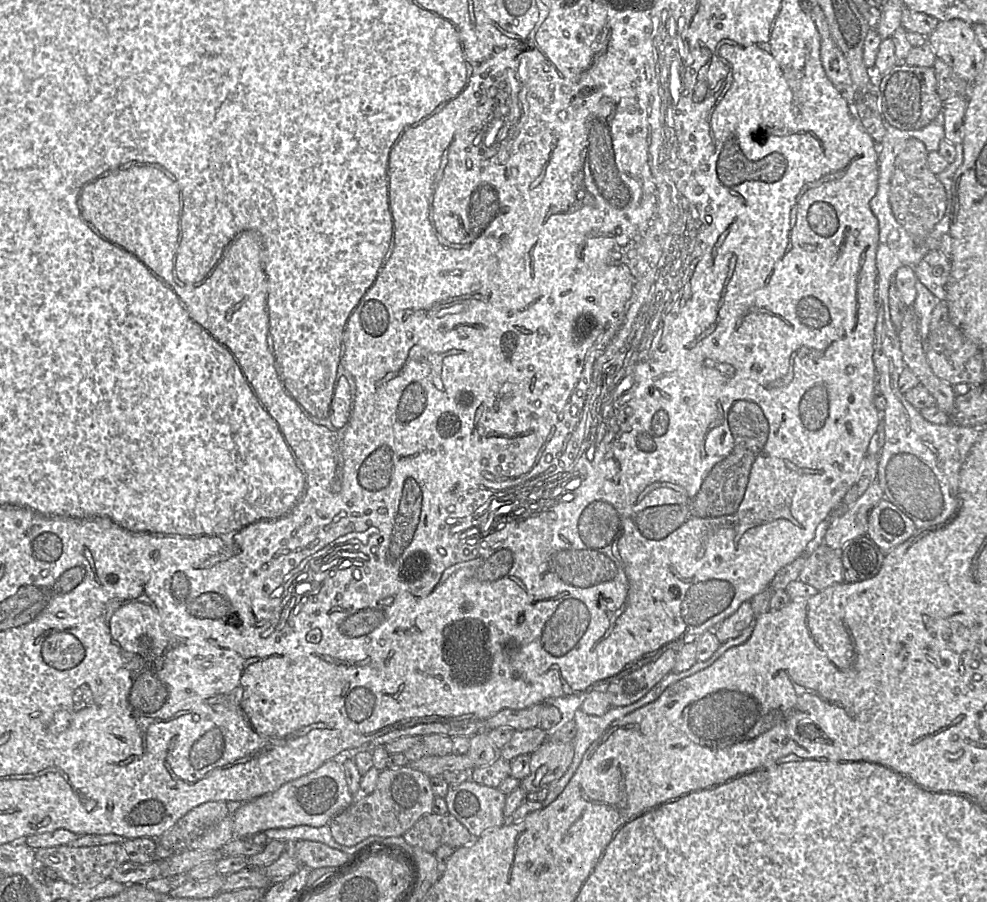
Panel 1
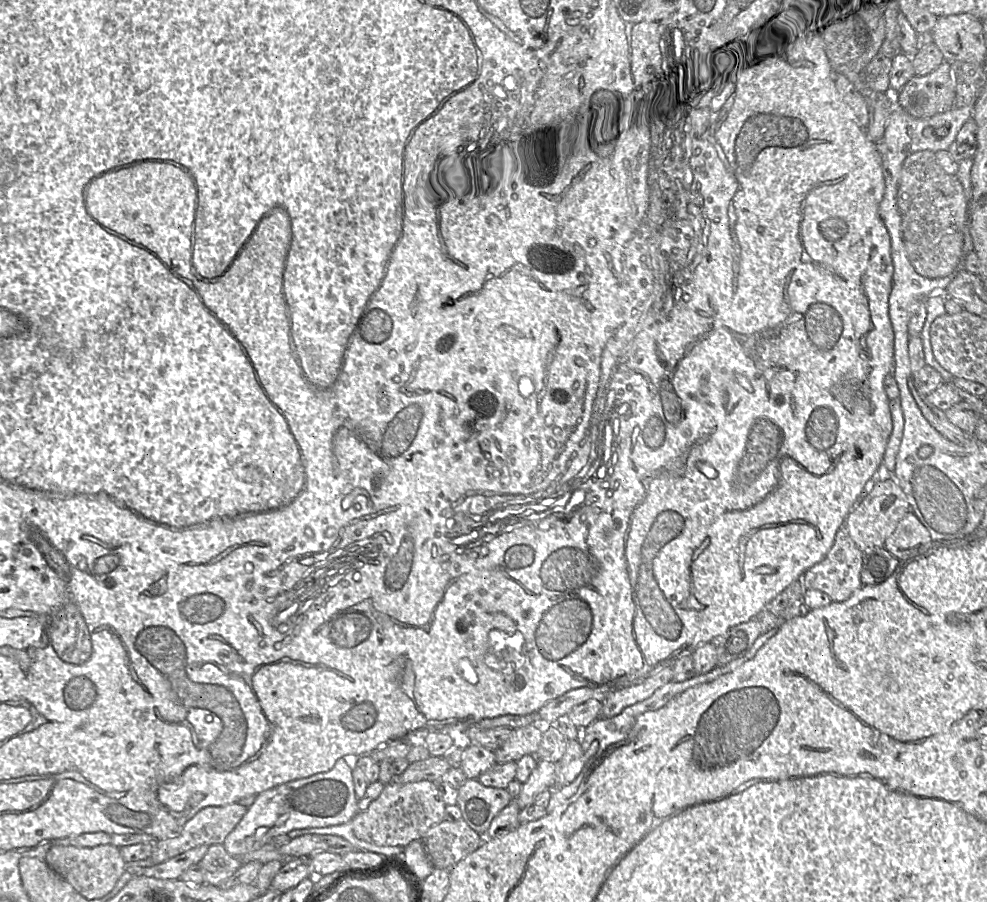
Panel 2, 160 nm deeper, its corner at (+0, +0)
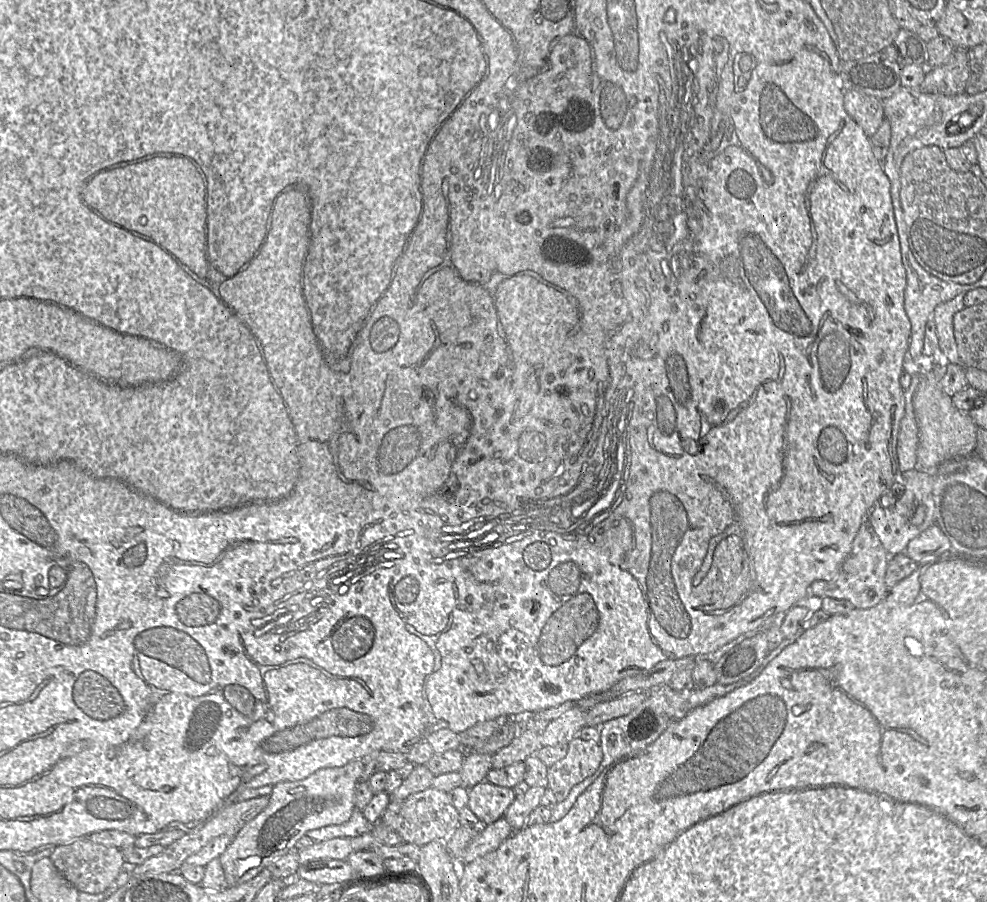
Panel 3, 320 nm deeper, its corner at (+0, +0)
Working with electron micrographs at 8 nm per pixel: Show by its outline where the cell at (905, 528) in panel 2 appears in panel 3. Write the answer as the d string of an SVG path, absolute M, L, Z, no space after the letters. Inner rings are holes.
M932 524L909 542L904 553L917 564L925 564L951 552L947 536L937 524Z

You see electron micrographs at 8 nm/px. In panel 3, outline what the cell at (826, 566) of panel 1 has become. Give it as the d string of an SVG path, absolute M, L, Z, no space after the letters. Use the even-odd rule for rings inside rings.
M864 520L855 536L852 549L838 575L831 580L816 580L809 587L809 596L817 605L824 597L847 599L855 608L871 608L880 604L888 595L885 575L890 555L868 520Z

